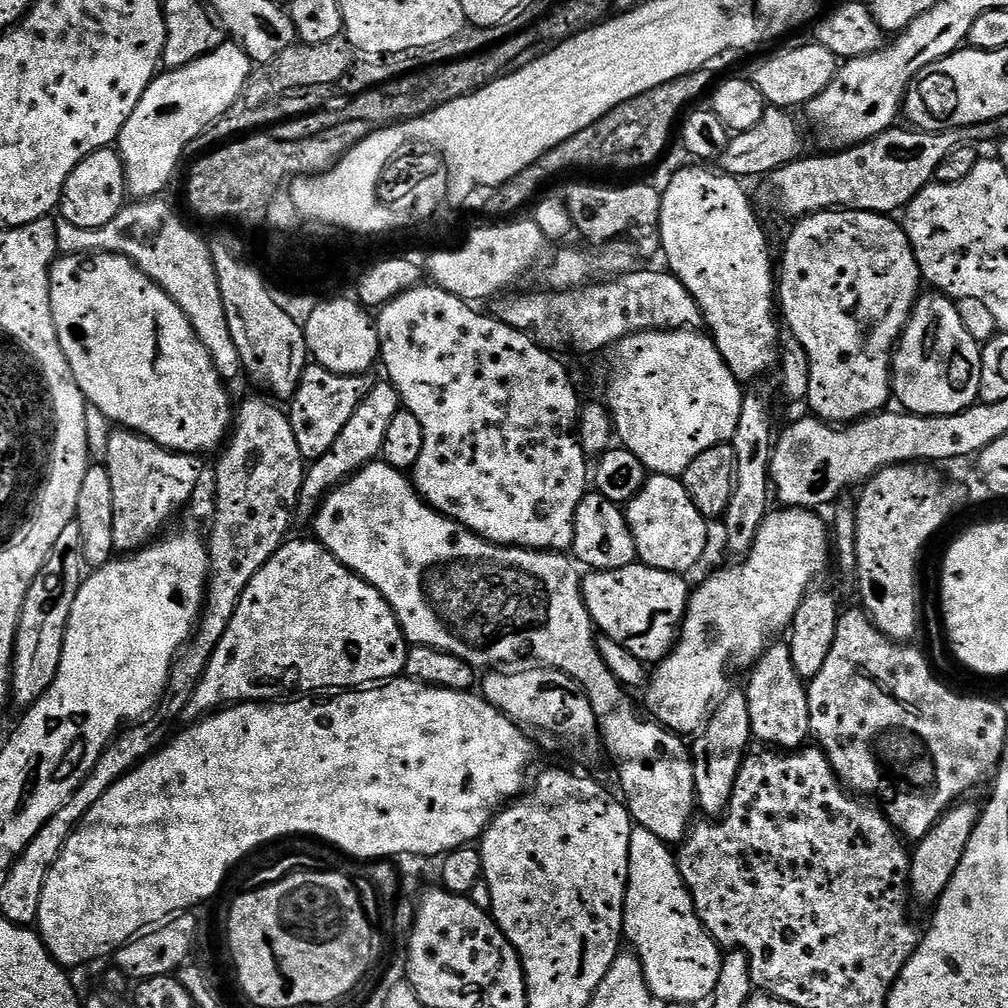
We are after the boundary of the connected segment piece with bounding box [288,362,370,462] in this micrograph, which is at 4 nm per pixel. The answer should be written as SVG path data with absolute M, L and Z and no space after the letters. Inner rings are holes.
M315 362L309 363L302 374L302 382L295 396L290 401L290 426L294 426L294 438L298 441L298 450L302 450L305 461L317 460L330 446L334 446L334 438L342 434L342 426L350 422L354 410L358 410L360 397L370 387L367 375L343 376L326 370Z

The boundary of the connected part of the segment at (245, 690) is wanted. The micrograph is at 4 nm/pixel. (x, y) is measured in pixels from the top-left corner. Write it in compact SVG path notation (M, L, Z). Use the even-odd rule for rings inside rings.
M292 538L273 554L270 562L266 562L266 566L262 566L262 570L258 570L258 574L254 574L254 578L250 578L250 586L246 586L242 598L236 604L234 614L230 618L230 626L226 626L226 634L222 634L218 646L212 651L206 670L196 684L196 689L190 698L190 702L184 708L183 719L188 722L195 722L205 714L211 714L237 702L272 702L277 698L287 697L289 694L320 692L323 688L360 690L365 686L375 685L377 682L397 679L403 673L405 655L406 641L404 632L400 629L398 618L394 614L392 607L386 602L386 598L382 598L382 594L378 590L374 590L374 586L370 586L370 582L366 582L361 576L351 572L342 562L338 562L338 558L334 558L334 554L330 554L330 550L323 548L319 540L315 538L295 540L295 538Z

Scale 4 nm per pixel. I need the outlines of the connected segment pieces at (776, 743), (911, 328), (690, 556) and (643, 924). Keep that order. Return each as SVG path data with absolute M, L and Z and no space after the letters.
M787 643L775 644L765 648L763 656L756 661L751 669L752 677L749 678L746 686L752 736L764 743L761 745L771 746L776 750L799 750L809 743L813 735L810 726L808 684L800 677L798 670L794 670L794 658L790 654Z
M923 293L917 297L911 318L893 352L893 395L905 411L916 416L964 412L979 399L981 354L981 345L966 330L955 301L943 293Z
M649 475L642 490L626 506L628 525L636 543L639 563L663 572L688 574L708 548L709 521L694 506L683 479Z
M639 826L633 827L630 834L630 858L628 859L628 889L626 890L626 898L624 899L624 936L630 943L631 951L635 952L636 957L642 962L642 970L644 977L648 983L648 989L651 990L653 997L657 1001L665 1000L668 1004L700 1004L707 1001L714 994L714 986L718 986L718 970L722 970L722 962L724 957L722 949L717 944L707 930L704 929L704 923L696 916L696 907L692 901L692 895L688 892L688 887L684 885L682 874L676 865L676 856L673 849L662 838L658 838L658 834L650 834L650 830Z

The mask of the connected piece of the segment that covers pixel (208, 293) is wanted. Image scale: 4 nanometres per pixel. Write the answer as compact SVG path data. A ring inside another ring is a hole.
M144 198L139 202L125 203L124 208L106 226L83 228L56 220L56 246L64 254L95 254L113 252L137 264L155 284L186 314L194 326L202 346L210 354L220 379L231 382L242 369L238 346L230 336L226 323L226 310L222 306L222 290L214 270L212 249L164 198Z

